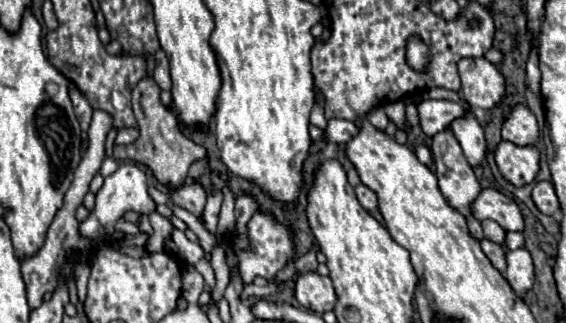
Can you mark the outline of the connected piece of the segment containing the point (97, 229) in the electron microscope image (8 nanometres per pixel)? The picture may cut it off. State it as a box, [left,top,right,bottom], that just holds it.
[80,165,154,239]

